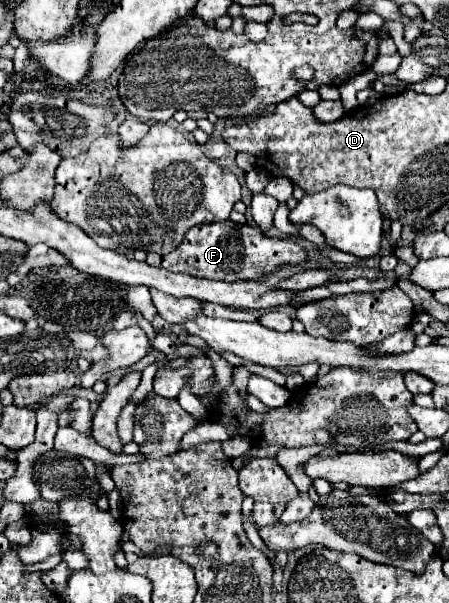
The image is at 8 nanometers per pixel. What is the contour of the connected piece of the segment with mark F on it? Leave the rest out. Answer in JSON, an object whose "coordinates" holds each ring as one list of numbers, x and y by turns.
{"coordinates":[[216,221,216,223,202,223,194,225,182,245,178,245,174,251,160,255,150,251,146,257,146,263,164,267,178,273,188,273,202,279,214,279,214,281,260,281,268,275,272,275,282,265,306,265,308,253,304,247,300,247,292,239,274,239,268,235,262,235,260,229,250,225,240,225,234,221]]}

